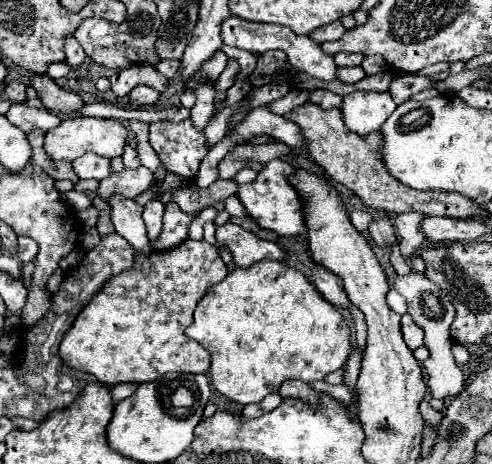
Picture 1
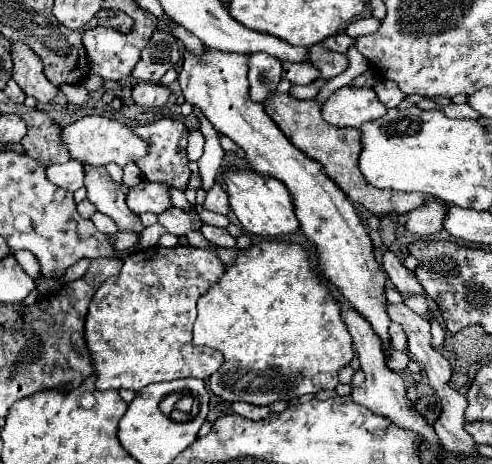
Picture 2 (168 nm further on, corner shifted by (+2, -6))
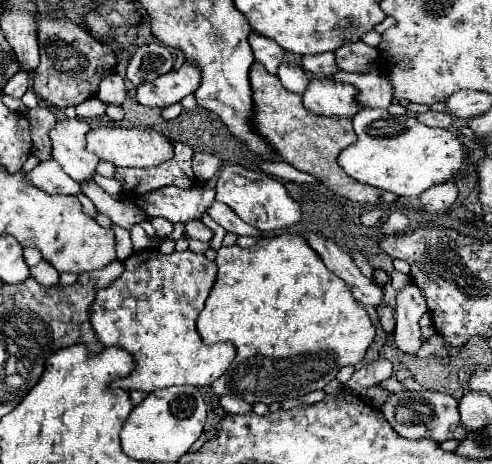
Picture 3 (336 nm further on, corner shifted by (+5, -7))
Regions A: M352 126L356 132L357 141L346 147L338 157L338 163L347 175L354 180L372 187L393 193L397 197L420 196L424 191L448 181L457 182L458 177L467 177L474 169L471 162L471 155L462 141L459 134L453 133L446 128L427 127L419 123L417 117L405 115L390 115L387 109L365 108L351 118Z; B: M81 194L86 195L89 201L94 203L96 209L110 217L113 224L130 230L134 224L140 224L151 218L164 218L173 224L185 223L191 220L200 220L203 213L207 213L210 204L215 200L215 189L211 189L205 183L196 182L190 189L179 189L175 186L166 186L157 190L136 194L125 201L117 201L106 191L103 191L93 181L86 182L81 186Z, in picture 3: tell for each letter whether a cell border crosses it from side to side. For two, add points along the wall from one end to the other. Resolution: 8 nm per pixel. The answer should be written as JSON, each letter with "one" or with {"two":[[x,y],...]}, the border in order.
{"A":"one","B":{"two":[[129,199],[139,208],[149,218]]}}

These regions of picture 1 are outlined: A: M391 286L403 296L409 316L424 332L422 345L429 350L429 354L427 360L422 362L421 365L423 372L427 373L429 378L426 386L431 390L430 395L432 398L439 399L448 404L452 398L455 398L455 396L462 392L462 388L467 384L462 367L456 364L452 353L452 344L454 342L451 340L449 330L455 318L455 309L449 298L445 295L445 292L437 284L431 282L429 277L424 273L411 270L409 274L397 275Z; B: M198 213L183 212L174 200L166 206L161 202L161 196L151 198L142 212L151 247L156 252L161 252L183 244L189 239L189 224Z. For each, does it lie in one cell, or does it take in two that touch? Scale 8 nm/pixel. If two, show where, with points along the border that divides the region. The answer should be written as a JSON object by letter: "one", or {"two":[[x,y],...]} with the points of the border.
{"A":"one","B":{"two":[[166,206],[158,238],[150,241]]}}

